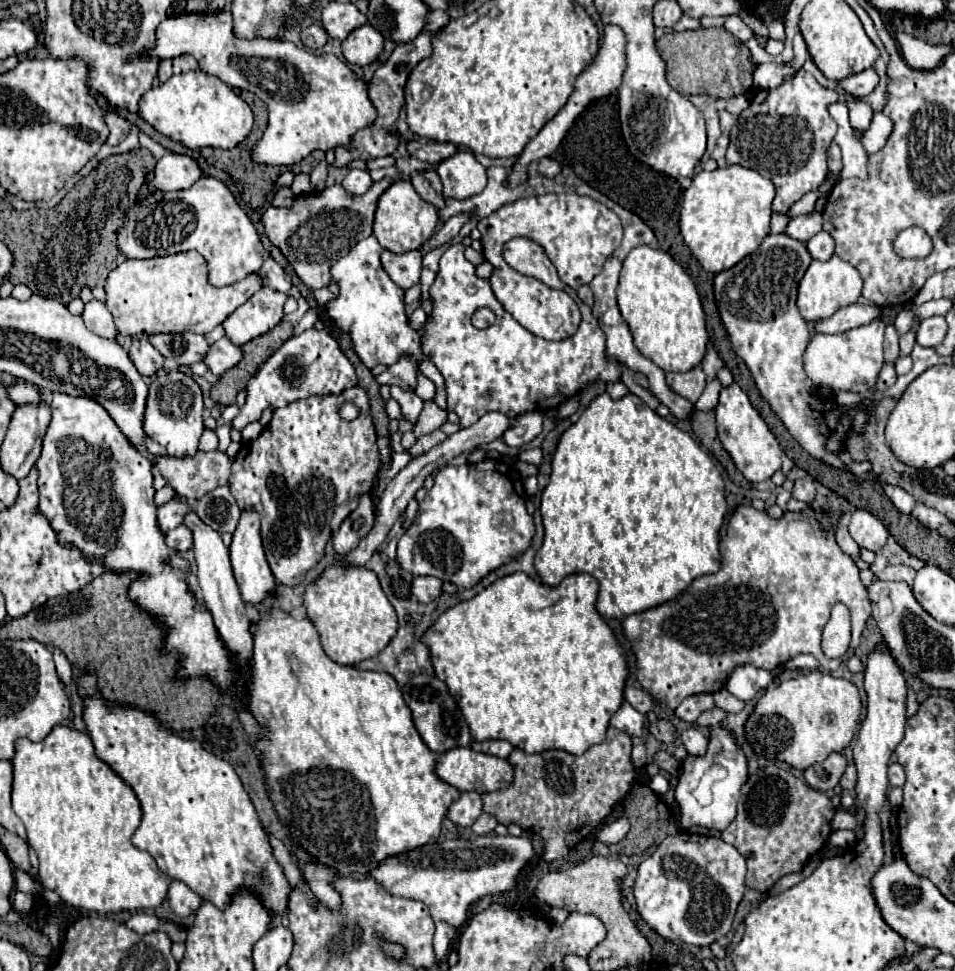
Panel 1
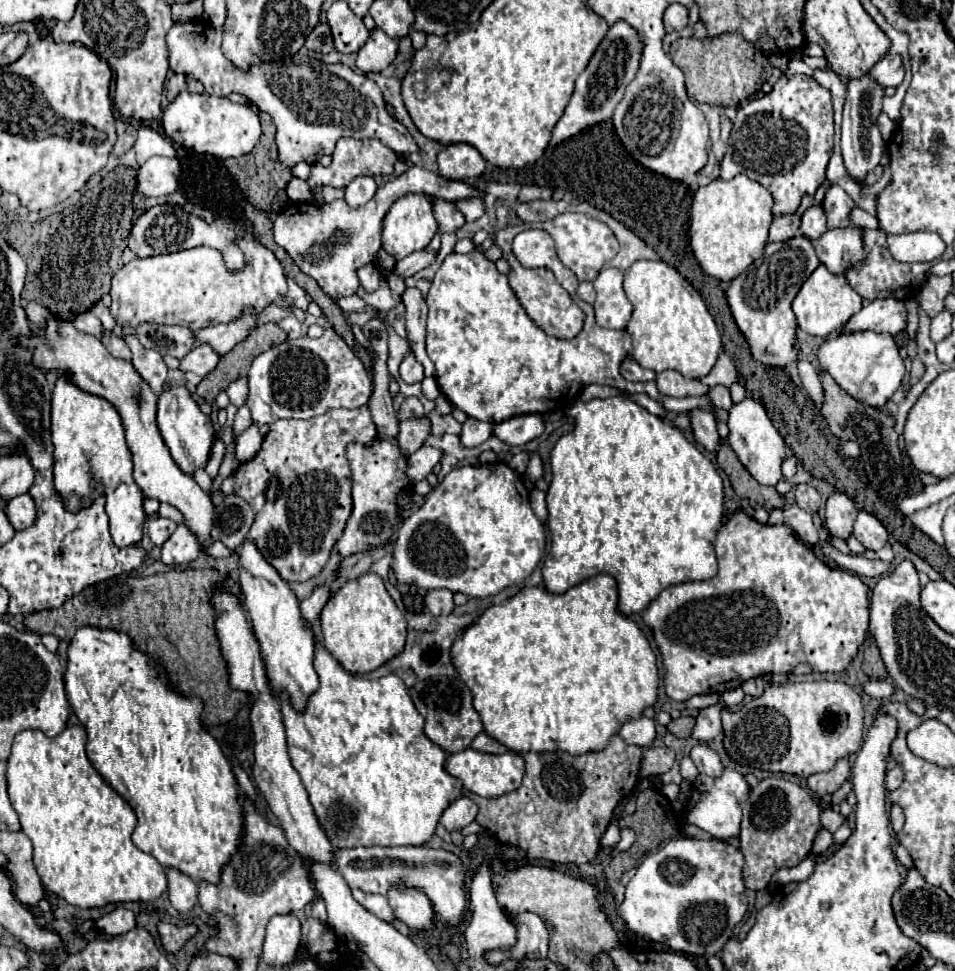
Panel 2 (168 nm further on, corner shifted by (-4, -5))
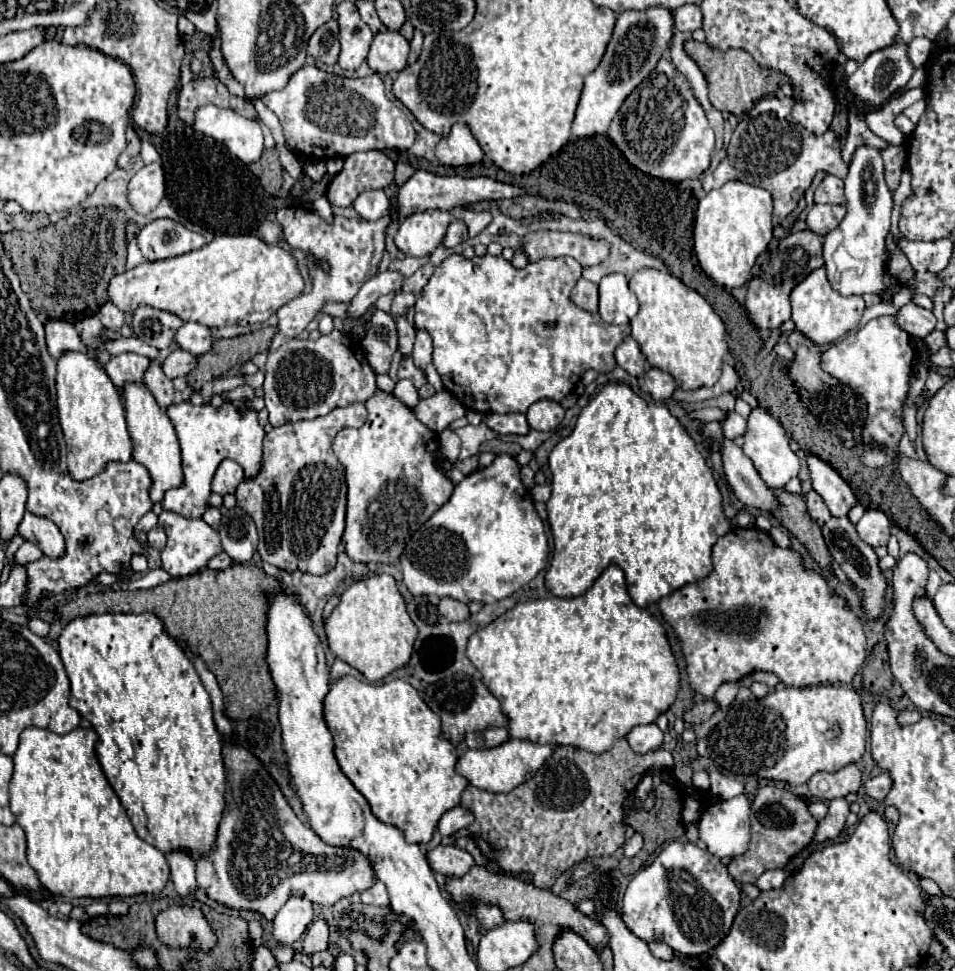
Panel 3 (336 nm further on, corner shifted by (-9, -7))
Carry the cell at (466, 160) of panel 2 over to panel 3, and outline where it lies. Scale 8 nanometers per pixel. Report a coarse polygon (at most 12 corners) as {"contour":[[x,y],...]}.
{"contour":[[453,125],[435,149],[441,165],[481,163],[483,151],[467,125]]}

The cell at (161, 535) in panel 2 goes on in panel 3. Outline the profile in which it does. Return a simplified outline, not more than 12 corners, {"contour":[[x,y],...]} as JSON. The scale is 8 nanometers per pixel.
{"contour":[[161,525],[147,533],[149,547],[161,551],[165,547],[165,529]]}

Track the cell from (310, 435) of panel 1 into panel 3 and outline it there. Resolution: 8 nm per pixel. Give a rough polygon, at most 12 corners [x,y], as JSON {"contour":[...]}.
{"contour":[[363,403],[265,435],[237,485],[257,553],[325,575],[345,531],[335,435]]}

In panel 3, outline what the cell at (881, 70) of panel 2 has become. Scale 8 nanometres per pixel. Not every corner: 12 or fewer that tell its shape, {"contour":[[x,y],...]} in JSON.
{"contour":[[925,37],[909,43],[909,61],[925,65],[933,43]]}

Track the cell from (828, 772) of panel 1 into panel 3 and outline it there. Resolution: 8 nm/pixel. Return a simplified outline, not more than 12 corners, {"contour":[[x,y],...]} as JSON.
{"contour":[[849,763],[835,773],[815,773],[807,785],[831,801],[857,791],[861,771]]}

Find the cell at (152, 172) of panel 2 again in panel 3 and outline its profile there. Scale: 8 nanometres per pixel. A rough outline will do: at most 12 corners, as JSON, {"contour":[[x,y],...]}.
{"contour":[[149,163],[129,181],[129,203],[149,213],[165,197],[163,165]]}

